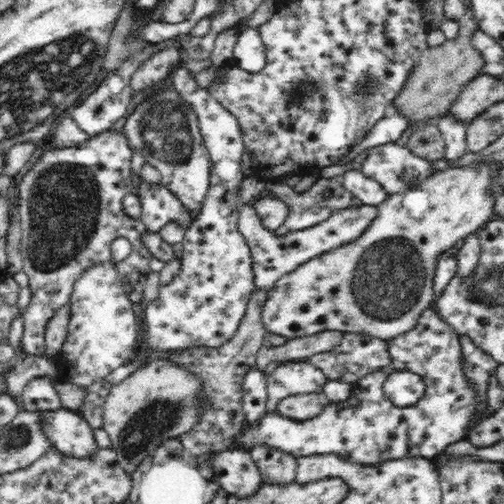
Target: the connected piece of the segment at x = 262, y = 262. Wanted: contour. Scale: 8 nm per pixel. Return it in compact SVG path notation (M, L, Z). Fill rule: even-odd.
M252 203L242 205L239 209L237 225L251 250L256 289L270 290L284 274L296 270L303 262L308 262L319 254L334 250L346 242L356 240L370 226L376 215L376 206L356 203L350 208L334 212L324 222L318 223L316 226L289 232L280 239L271 230L264 228Z

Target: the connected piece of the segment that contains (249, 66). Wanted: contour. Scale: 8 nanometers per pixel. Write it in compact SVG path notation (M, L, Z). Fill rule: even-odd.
M246 29L240 36L237 36L237 42L232 57L240 70L258 74L265 68L267 56L263 46L258 29Z

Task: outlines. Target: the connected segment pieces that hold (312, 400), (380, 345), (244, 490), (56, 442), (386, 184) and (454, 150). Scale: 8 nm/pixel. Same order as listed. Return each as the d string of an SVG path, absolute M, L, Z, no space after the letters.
M323 392L287 396L278 403L276 412L284 417L305 421L319 415L328 403L328 397Z
M348 331L343 333L341 341L329 350L320 354L313 354L308 361L329 378L354 384L367 374L374 373L375 369L388 366L391 361L391 354L388 353L388 340L379 339L369 334L358 334Z
M243 447L214 453L210 458L217 482L229 495L252 498L261 487L262 476L251 454Z
M70 409L40 411L40 425L52 448L74 458L90 457L97 450L93 428Z
M395 143L368 149L360 166L364 176L376 180L388 194L419 187L431 175L430 170L431 162Z
M448 114L437 119L435 127L443 137L441 142L445 144L445 160L456 160L467 153L466 125L466 122Z

